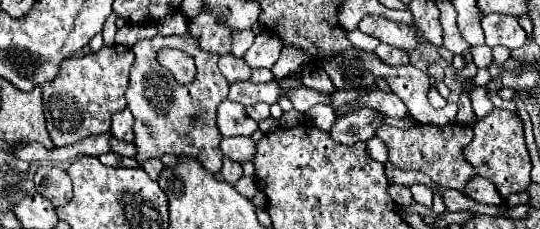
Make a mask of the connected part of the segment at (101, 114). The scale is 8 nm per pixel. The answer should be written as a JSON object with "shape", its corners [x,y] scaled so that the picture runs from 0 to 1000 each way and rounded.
{"shape":[[[211,192],[178,236],[133,245],[111,288],[111,323],[78,376],[81,507],[100,638],[126,638],[148,603],[204,568],[204,507],[233,472],[230,402],[237,384],[237,314],[244,271],[244,218]]]}

